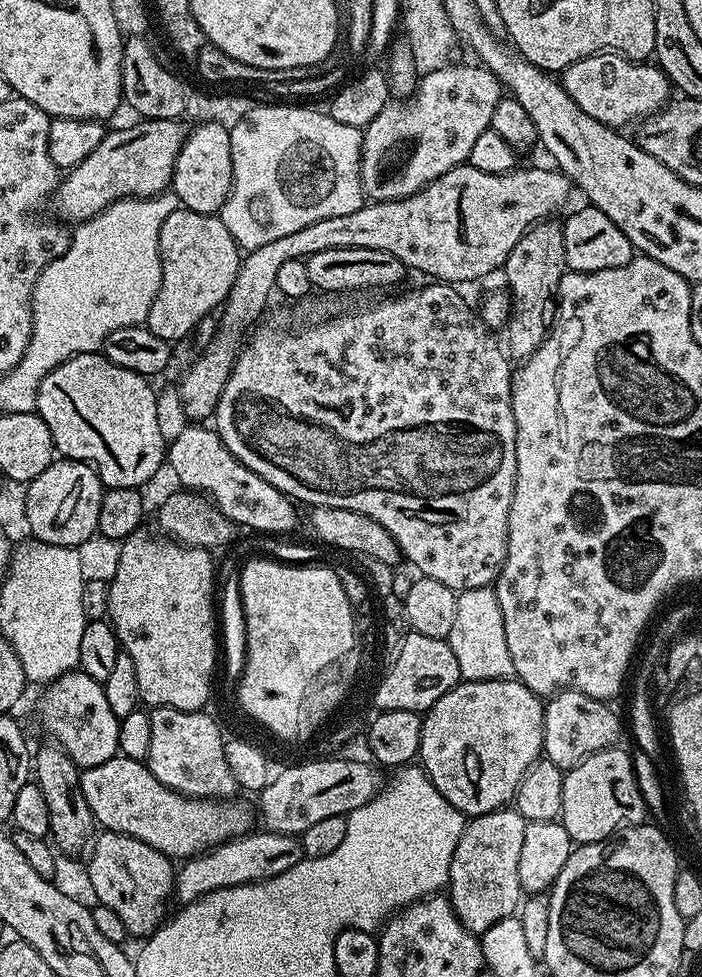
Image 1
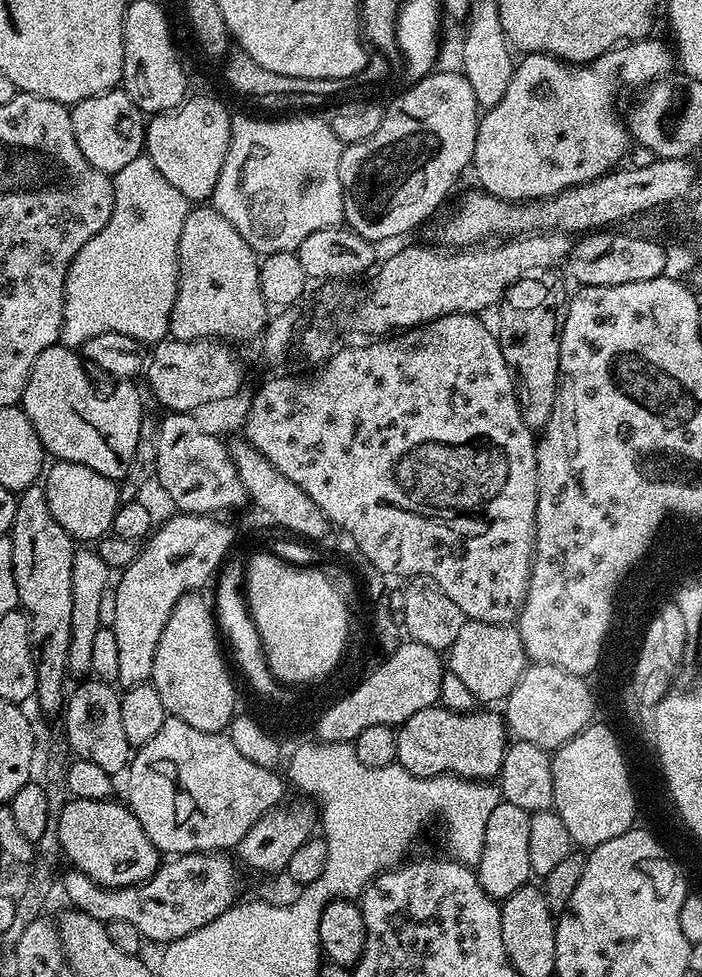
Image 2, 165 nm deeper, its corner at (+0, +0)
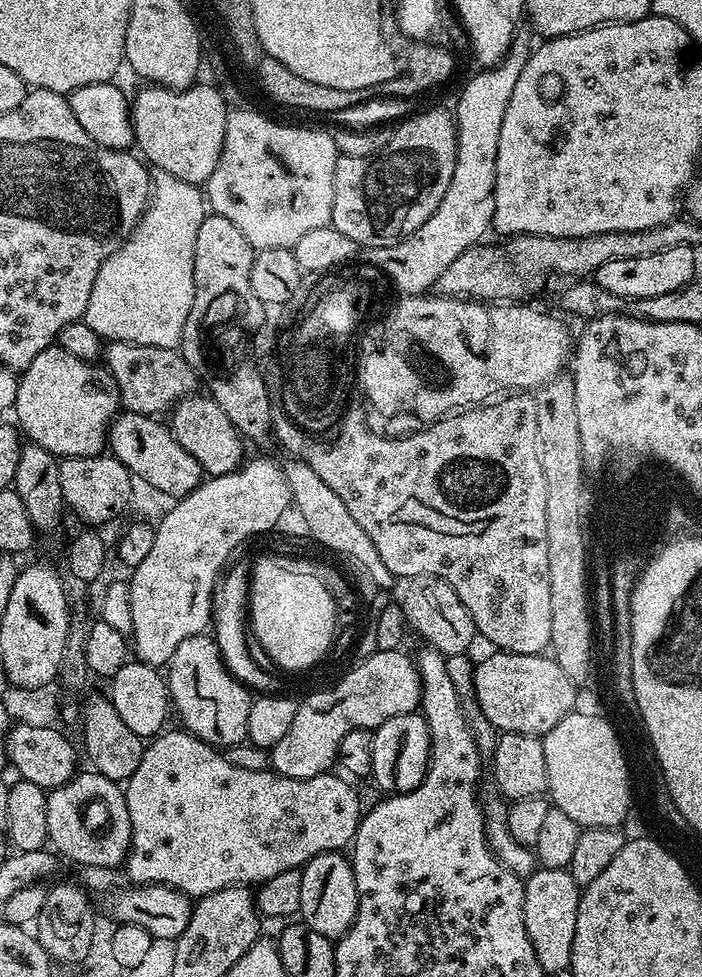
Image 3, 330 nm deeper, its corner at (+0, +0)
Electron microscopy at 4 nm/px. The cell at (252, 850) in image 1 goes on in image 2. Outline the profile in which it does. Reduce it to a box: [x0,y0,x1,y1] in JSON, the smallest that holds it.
[64,852,240,946]

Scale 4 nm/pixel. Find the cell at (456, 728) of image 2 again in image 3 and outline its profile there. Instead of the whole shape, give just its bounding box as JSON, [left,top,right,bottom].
[371,711,432,794]

